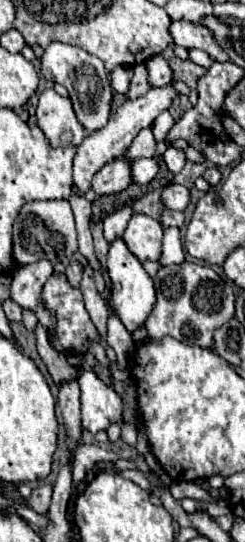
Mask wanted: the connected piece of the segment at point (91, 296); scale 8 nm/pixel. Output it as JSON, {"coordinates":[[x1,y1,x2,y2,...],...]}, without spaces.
{"coordinates":[[84,266,84,272,82,272,82,282,80,282,80,292,84,294,84,304,86,304,86,310,94,322,94,326,98,328,100,336,104,336,106,332,106,320,108,320,108,306,104,302,104,294,98,294,96,292,96,286,94,286,94,270,90,266]]}

